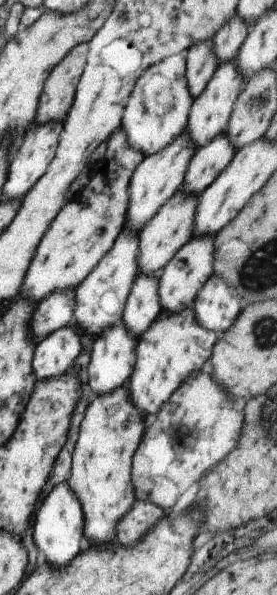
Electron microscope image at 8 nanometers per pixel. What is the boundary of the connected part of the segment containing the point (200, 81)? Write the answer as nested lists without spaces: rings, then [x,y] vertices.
[[[212,38],[199,40],[184,51],[185,79],[190,96],[195,99],[207,85],[219,64],[214,54]]]

